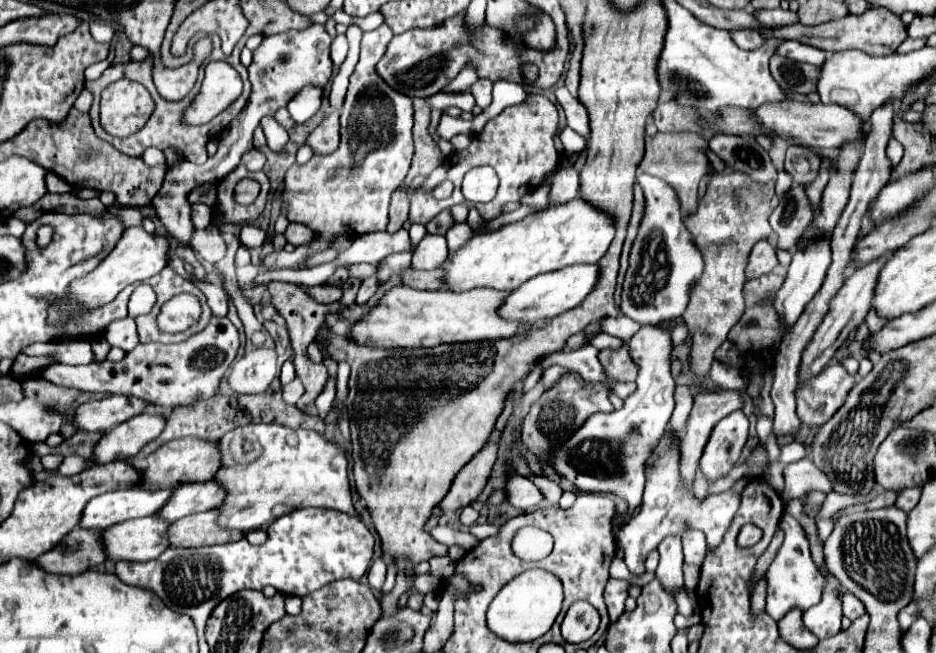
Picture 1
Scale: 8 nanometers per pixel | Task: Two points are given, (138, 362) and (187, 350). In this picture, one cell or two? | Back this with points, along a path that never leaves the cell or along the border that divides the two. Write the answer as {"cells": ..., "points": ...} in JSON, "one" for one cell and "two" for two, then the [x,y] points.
{"cells":"one","points":[[163,358]]}

